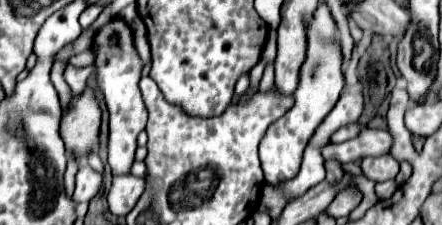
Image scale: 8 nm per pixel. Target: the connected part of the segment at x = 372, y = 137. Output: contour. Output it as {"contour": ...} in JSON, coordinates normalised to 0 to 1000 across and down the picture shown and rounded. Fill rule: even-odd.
{"contour":[[[821,569],[803,613],[785,631],[740,640],[731,658],[731,702],[785,729],[785,720],[803,720],[808,702],[826,702],[826,693],[876,684],[880,658],[885,658],[885,596],[876,578]]]}

